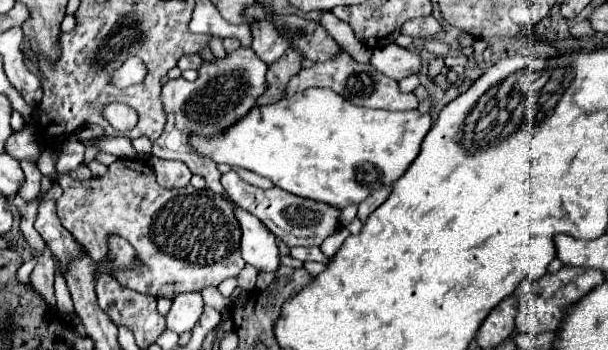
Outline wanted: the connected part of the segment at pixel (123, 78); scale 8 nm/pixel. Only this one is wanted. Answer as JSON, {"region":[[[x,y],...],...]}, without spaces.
{"region":[[[131,56],[125,60],[125,64],[115,72],[113,76],[113,84],[117,84],[119,88],[127,88],[127,86],[133,86],[133,84],[141,84],[145,80],[145,64]]]}

